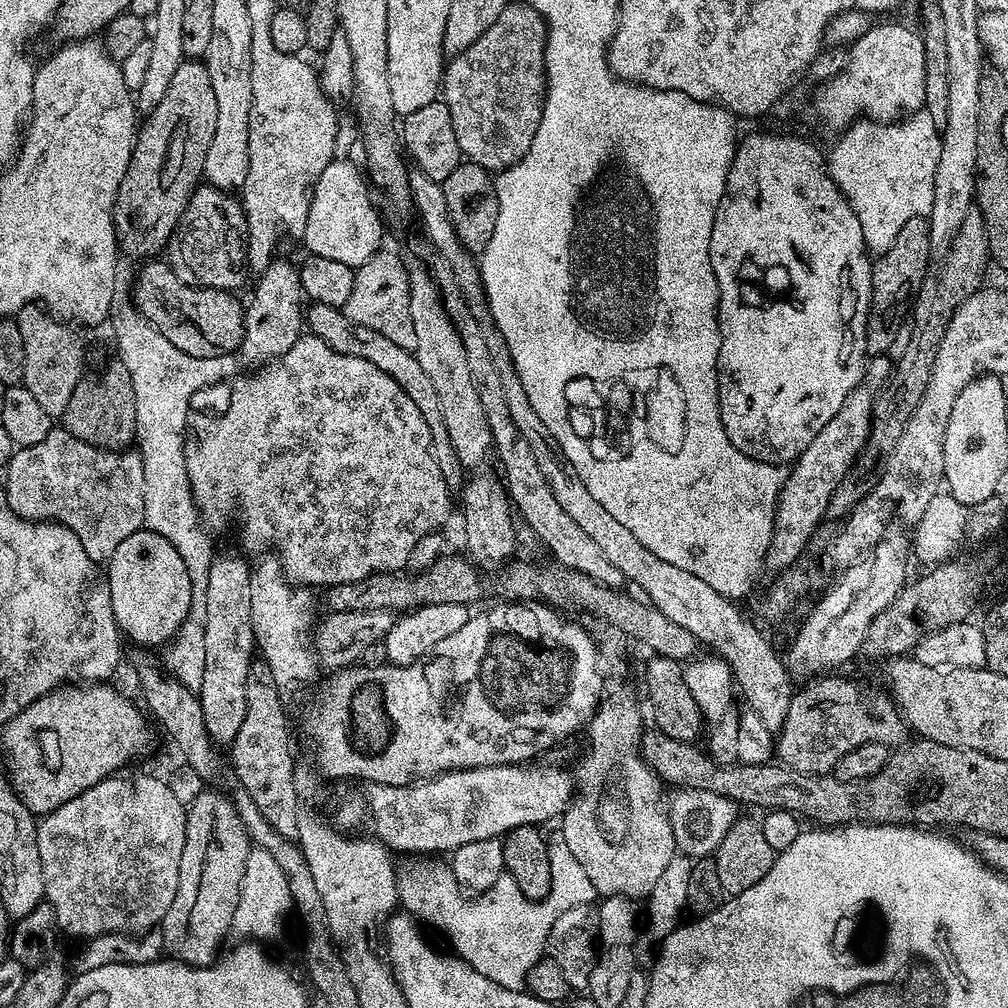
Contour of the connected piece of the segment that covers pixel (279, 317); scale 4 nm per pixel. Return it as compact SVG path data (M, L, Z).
M273 259L272 263L262 269L259 273L260 281L252 292L252 301L247 301L244 313L244 341L238 349L238 360L241 365L263 366L269 360L279 360L282 354L286 354L286 350L290 350L290 346L294 346L294 342L298 342L305 327L306 297L300 281L300 269L295 263L292 265L290 261L280 259Z

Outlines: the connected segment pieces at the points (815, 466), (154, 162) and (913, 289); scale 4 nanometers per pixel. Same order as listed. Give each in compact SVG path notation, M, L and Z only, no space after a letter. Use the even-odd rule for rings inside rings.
M861 386L855 388L846 398L842 410L818 430L818 438L806 446L806 450L791 465L786 482L780 491L776 503L776 529L772 531L772 545L766 557L769 565L788 570L804 552L808 539L816 532L820 519L825 519L828 503L838 490L838 482L851 470L857 456L868 440L868 431L872 425L872 404L874 392Z
M194 58L185 59L174 71L173 78L162 95L162 100L147 113L148 121L139 125L136 144L132 148L130 166L118 186L114 202L114 226L119 251L128 256L152 258L165 247L176 223L188 205L194 190L200 187L204 174L206 153L214 138L215 123L218 122L218 102L215 101L214 86L211 85L207 65Z
M923 216L910 218L898 239L886 254L875 257L872 265L872 301L868 307L866 322L866 353L869 357L883 356L889 351L892 341L898 335L898 328L906 320L910 305L924 283L928 272L928 260L933 259L930 246L930 226Z

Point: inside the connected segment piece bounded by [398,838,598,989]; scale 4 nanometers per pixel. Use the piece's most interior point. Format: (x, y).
(501, 933)

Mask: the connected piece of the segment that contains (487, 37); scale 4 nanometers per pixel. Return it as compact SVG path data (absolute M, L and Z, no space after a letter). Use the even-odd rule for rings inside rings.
M509 2L498 22L466 50L447 61L442 99L454 118L461 153L471 163L499 174L530 150L544 109L544 47L548 25L527 2Z

